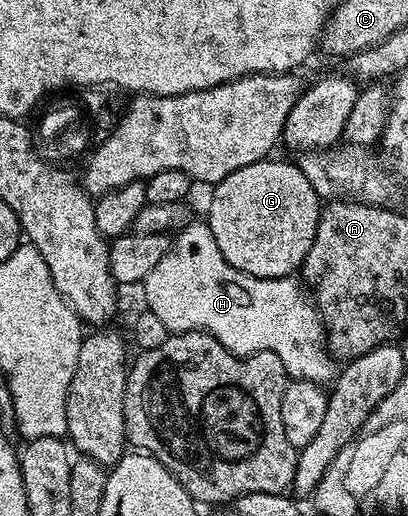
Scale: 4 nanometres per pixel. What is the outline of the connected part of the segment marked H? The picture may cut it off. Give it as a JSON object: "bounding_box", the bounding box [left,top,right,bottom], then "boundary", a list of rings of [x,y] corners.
{"bounding_box":[143,220,339,387],"boundary":[[[190,220],[189,224],[176,234],[175,240],[169,246],[167,255],[163,255],[163,259],[156,265],[155,271],[151,271],[151,273],[153,277],[147,275],[143,282],[145,301],[149,304],[146,306],[148,312],[159,315],[161,322],[169,328],[170,334],[196,333],[198,331],[209,333],[219,343],[223,343],[223,347],[227,347],[227,351],[231,351],[236,357],[250,357],[252,353],[271,351],[275,355],[279,355],[279,359],[283,359],[283,367],[289,372],[290,378],[298,381],[314,381],[317,385],[325,387],[337,377],[339,365],[333,354],[330,353],[327,348],[327,338],[325,335],[325,327],[321,319],[321,313],[317,310],[310,290],[293,275],[287,277],[252,277],[243,271],[239,271],[235,267],[231,267],[231,263],[227,263],[227,259],[223,259],[223,251],[219,251],[219,243],[215,243],[215,235],[211,235],[211,227],[209,226],[208,220]]]}

